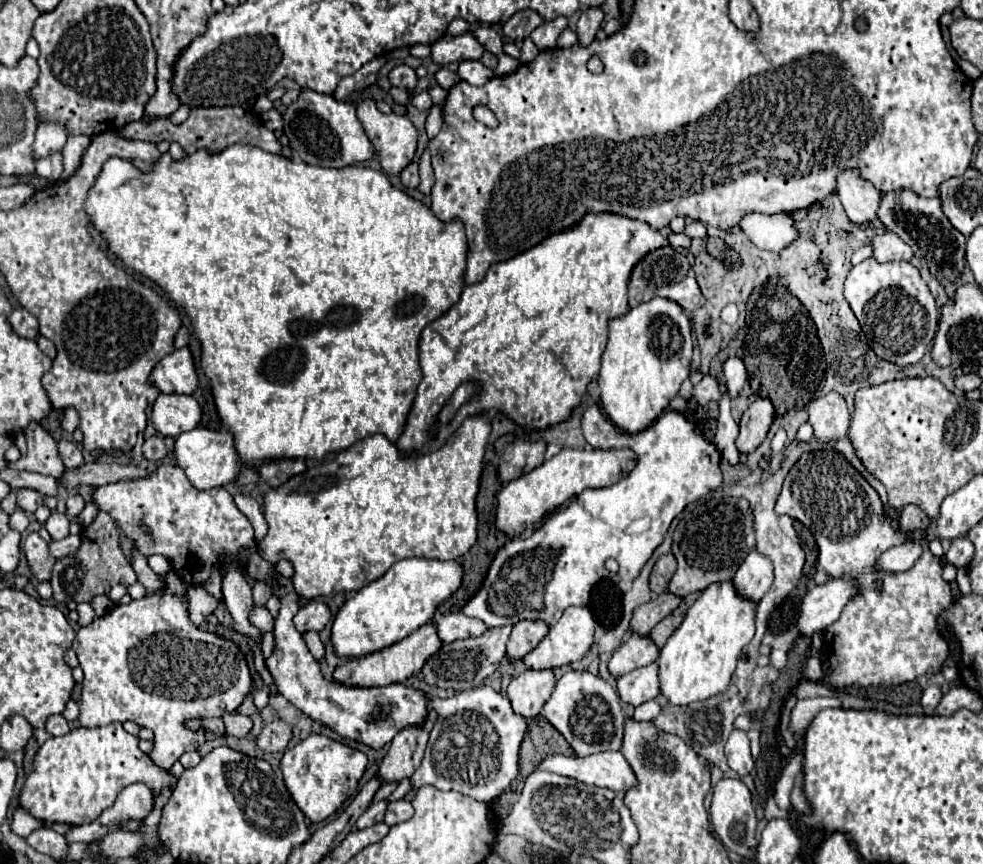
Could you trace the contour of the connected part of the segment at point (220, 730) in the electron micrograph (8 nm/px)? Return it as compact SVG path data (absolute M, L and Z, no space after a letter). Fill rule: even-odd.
M207 718L207 720L187 720L185 726L189 730L205 730L207 734L213 734L213 736L223 736L225 734L225 724L221 722L221 718Z

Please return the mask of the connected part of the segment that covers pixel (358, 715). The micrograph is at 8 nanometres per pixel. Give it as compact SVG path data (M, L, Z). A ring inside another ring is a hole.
M291 594L291 600L281 602L281 610L273 628L275 648L271 656L265 658L265 666L275 680L275 686L291 704L295 704L309 718L329 726L343 738L363 742L375 750L381 750L385 744L389 744L405 726L421 726L421 722L425 722L425 714L429 714L429 702L425 692L419 688L407 684L389 684L383 688L349 688L335 682L325 682L319 662L311 656L303 636L293 628L291 620L297 610L297 594Z

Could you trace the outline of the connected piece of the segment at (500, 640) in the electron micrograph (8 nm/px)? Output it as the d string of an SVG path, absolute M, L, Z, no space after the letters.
M501 626L501 628L491 628L481 638L467 638L467 640L457 640L451 644L443 644L423 666L423 680L429 686L439 686L439 688L451 688L451 690L469 690L475 686L481 686L487 676L491 676L499 662L505 656L505 646L509 642L511 626Z

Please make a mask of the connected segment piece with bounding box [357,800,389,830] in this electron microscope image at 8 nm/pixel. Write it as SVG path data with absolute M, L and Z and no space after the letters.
M381 800L381 802L371 804L371 806L365 810L365 814L361 814L361 818L357 820L357 830L367 828L367 826L373 826L373 824L377 824L377 822L383 822L387 806L389 806L389 800Z

